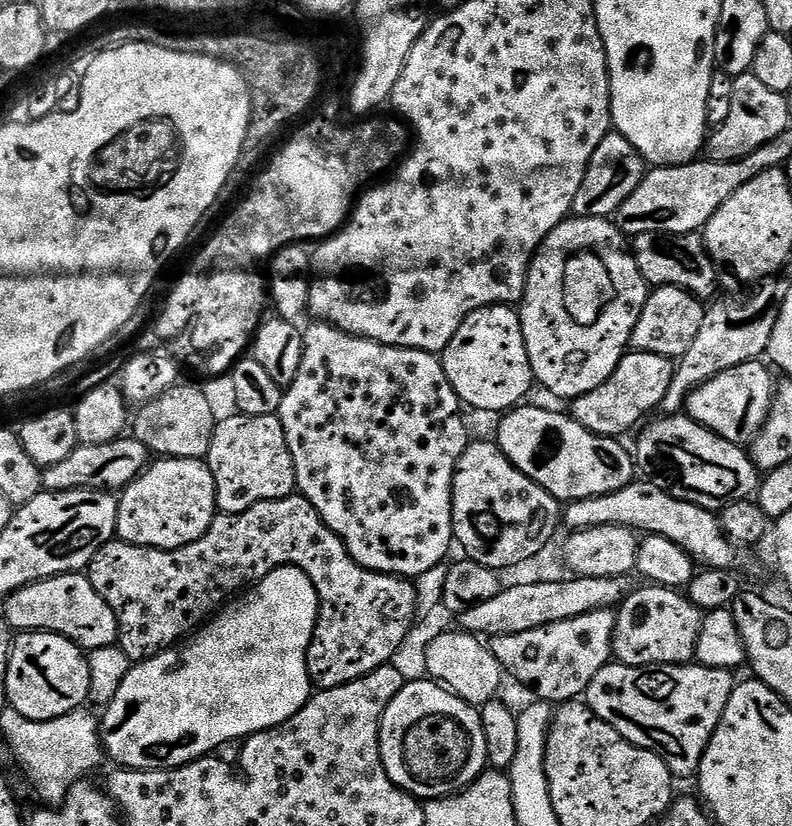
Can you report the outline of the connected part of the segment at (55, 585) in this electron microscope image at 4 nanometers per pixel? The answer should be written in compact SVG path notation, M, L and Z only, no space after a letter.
M84 574L52 576L49 580L35 580L24 588L19 588L13 596L3 601L3 619L20 632L53 632L72 640L82 650L105 648L116 644L120 627L114 610L94 590L94 586Z

